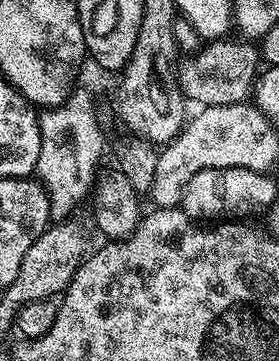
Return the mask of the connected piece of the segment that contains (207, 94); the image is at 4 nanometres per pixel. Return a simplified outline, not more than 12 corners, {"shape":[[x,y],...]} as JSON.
{"shape":[[247,38],[211,40],[185,61],[185,100],[245,102],[262,67]]}

